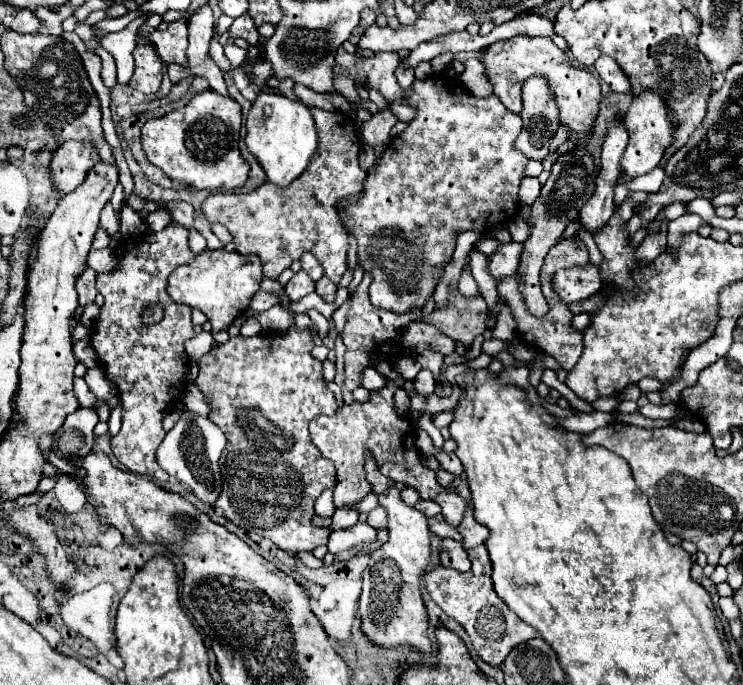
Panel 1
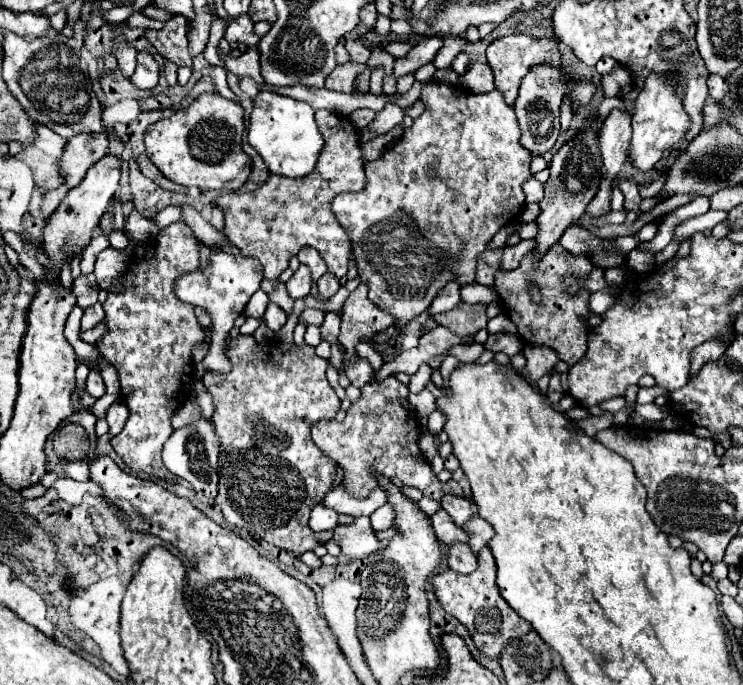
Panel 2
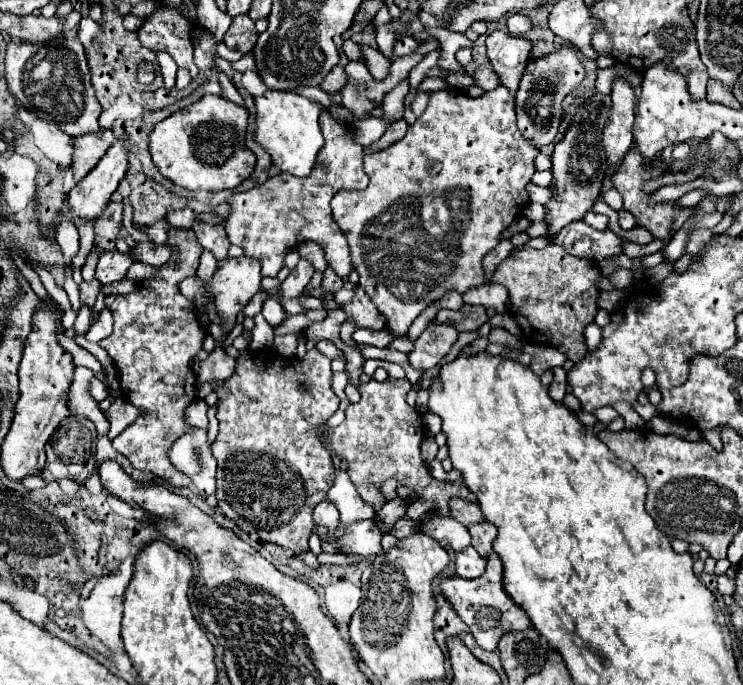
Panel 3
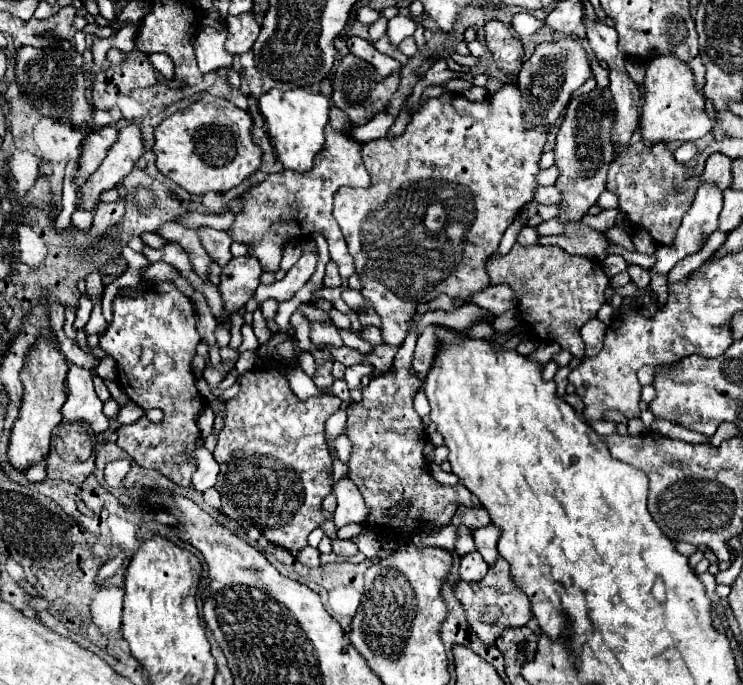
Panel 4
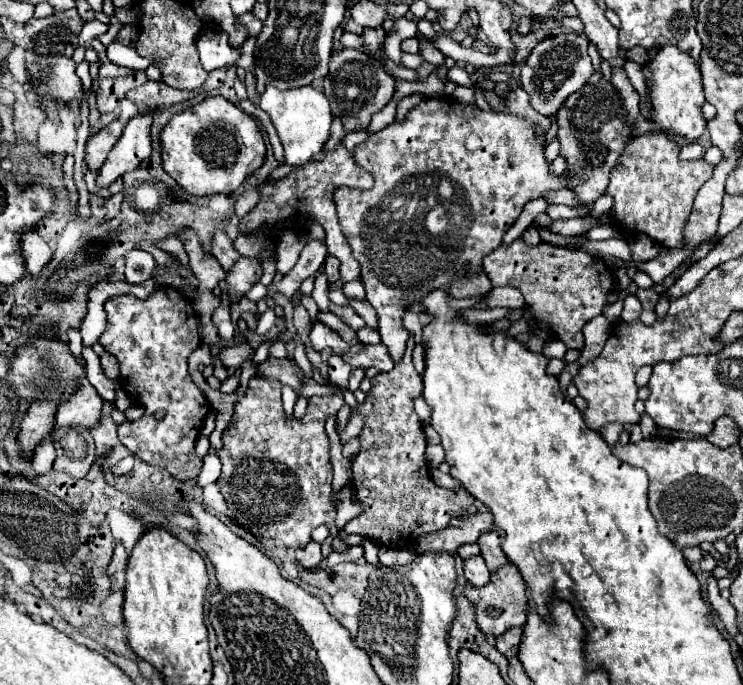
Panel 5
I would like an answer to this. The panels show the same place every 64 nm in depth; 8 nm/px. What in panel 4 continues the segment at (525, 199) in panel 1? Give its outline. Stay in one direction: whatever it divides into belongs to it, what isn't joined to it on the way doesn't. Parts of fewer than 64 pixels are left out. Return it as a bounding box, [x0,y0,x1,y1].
[536,186,558,204]

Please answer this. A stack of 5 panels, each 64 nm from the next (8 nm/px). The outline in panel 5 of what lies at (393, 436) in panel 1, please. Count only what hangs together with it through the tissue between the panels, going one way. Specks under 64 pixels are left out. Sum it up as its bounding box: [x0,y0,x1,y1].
[342,336,476,548]

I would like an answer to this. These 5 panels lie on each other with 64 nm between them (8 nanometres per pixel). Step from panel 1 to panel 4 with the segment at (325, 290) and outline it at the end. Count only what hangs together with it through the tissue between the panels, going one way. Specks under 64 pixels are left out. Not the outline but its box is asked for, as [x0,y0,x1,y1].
[324,262,342,286]

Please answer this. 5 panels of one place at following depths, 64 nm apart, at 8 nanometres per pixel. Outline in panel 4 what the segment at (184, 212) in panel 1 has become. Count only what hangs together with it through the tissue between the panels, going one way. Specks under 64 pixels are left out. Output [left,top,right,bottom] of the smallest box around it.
[198,228,232,266]

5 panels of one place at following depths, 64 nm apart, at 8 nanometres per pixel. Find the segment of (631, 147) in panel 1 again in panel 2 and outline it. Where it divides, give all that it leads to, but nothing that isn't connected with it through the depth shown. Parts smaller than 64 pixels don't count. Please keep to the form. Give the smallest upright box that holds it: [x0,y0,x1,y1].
[628,74,690,172]

